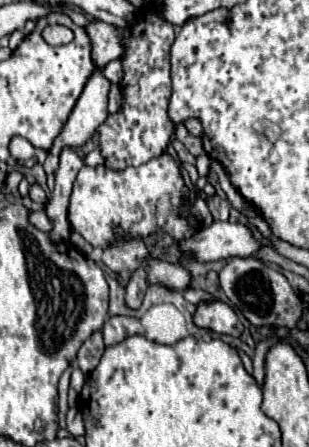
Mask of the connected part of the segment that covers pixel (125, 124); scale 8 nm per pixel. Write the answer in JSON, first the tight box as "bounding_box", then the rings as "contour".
{"bounding_box":[98,16,174,170],"contour":[[[140,16],[132,26],[116,28],[124,52],[120,56],[124,76],[120,80],[122,106],[116,114],[98,126],[98,146],[104,156],[104,166],[110,170],[124,170],[128,166],[140,166],[166,152],[166,146],[174,132],[174,122],[168,118],[168,102],[172,94],[170,86],[170,46],[174,42],[174,26],[156,16]]]}

